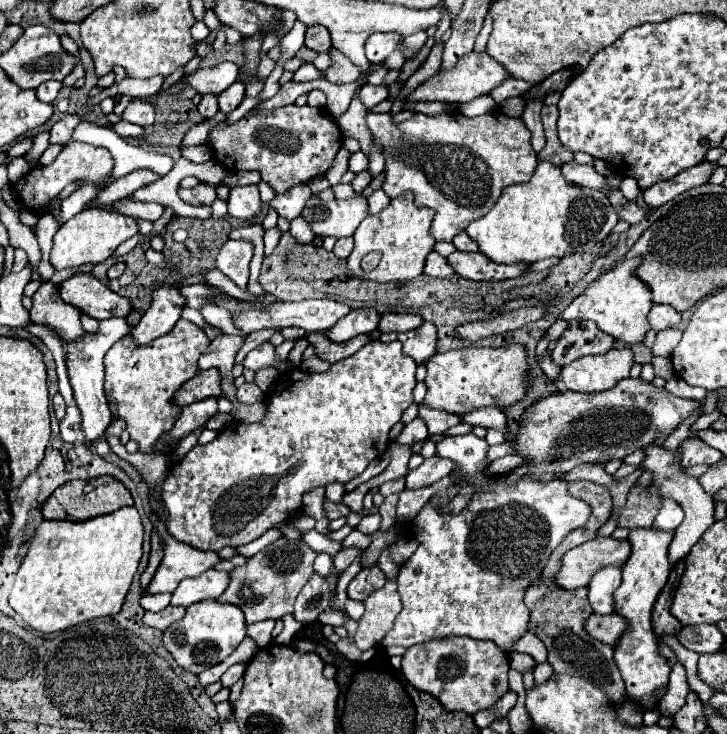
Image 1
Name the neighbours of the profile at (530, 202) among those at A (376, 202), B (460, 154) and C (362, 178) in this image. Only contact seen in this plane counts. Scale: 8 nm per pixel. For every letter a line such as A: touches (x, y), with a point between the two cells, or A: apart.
A: apart
B: touches (500, 194)
C: apart

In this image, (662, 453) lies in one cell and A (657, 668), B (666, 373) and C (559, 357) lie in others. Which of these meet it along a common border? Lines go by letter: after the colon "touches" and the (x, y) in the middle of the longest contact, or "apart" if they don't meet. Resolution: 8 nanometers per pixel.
A: touches (668, 548)
B: apart
C: apart

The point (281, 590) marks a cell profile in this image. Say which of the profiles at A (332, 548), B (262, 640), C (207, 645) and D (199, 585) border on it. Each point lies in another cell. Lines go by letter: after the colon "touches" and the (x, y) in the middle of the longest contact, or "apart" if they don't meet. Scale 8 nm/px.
A: touches (309, 546)
B: touches (260, 620)
C: touches (237, 606)
D: touches (226, 586)

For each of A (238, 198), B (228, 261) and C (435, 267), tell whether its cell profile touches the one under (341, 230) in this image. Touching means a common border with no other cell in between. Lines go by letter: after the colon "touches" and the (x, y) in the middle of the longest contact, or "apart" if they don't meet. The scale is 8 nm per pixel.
A: apart
B: apart
C: apart

